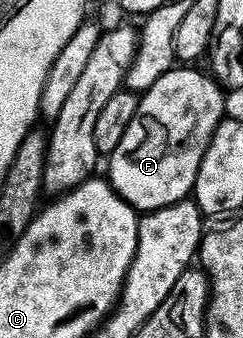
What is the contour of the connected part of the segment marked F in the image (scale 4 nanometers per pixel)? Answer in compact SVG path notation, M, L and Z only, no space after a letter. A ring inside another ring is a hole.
M174 67L168 69L163 75L159 75L159 79L155 79L155 83L151 83L151 87L140 94L135 119L127 123L127 131L123 131L123 139L119 139L119 147L115 147L115 151L107 157L109 161L107 180L113 190L132 209L148 211L167 207L173 204L175 198L184 198L192 190L193 179L197 175L197 168L201 162L198 155L204 153L215 127L227 113L225 110L226 90L218 85L216 77L208 72L205 73L200 73L197 67ZM173 153L181 153L181 157L173 161ZM173 177L181 181L174 189Z

